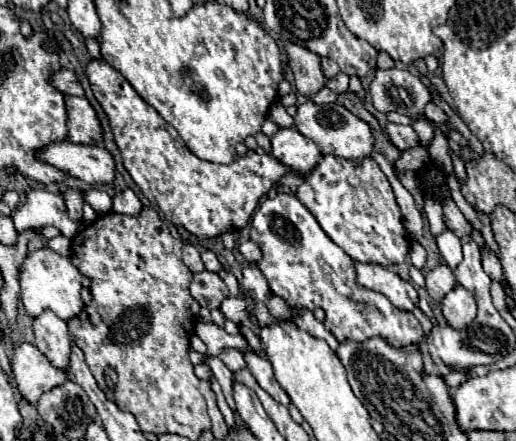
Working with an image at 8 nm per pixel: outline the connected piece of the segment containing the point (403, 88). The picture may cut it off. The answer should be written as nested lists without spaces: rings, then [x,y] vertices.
[[[378,70],[370,84],[372,104],[380,112],[400,112],[410,118],[420,118],[424,106],[432,100],[424,82],[408,70]]]

